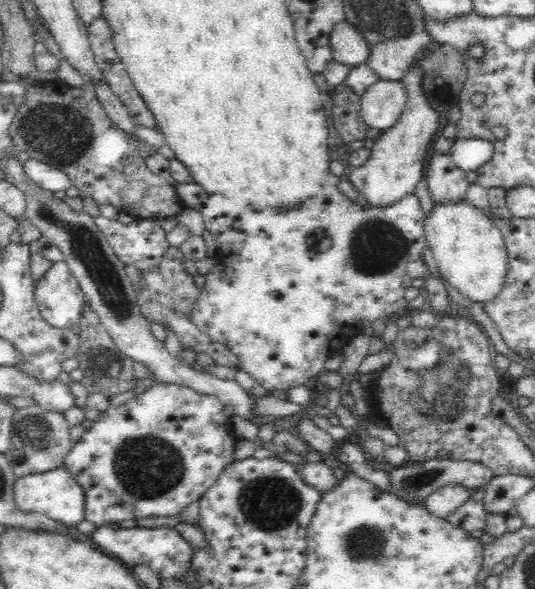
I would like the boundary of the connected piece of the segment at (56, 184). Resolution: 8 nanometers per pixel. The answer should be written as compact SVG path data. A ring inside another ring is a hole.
M23 157L22 170L31 183L52 193L58 191L66 192L71 187L67 174L38 159Z

